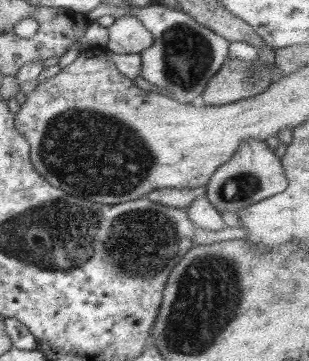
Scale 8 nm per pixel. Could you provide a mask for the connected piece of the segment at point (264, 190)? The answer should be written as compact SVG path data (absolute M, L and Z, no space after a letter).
M246 138L246 141L236 147L232 157L212 173L205 184L205 198L220 215L222 211L236 213L264 198L277 195L286 186L284 169L273 150L268 148L264 141Z

